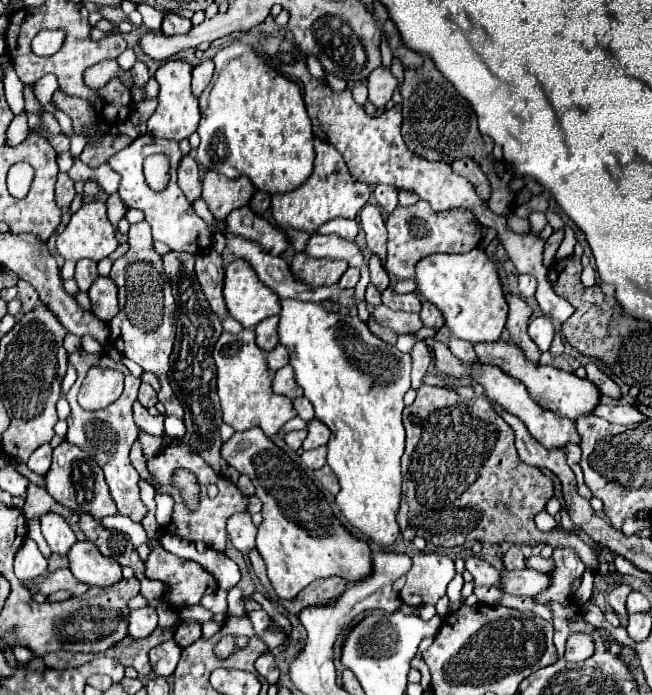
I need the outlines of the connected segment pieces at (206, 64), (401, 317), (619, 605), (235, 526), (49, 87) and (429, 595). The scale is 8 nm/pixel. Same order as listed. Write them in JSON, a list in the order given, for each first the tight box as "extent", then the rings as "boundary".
[{"extent":[192,60,214,96],"boundary":[[[202,60],[198,66],[192,70],[192,94],[200,96],[204,88],[210,84],[214,72],[214,62],[212,60]]]},{"extent":[370,306,422,334],"boundary":[[[378,306],[378,308],[370,308],[372,316],[378,320],[378,324],[394,330],[396,334],[406,334],[406,332],[416,332],[422,328],[420,316],[418,314],[406,314],[406,312],[394,312],[386,306]]]},{"extent":[606,584,632,618],"boundary":[[[616,584],[610,592],[608,592],[608,596],[606,596],[606,600],[608,600],[608,604],[612,606],[612,610],[620,616],[620,618],[626,618],[626,596],[632,592],[632,586],[628,586],[628,584]]]},{"extent":[228,512,256,552],"boundary":[[[238,512],[228,518],[228,536],[240,552],[250,552],[256,540],[256,526],[250,520],[248,512]]]},{"extent":[34,74,58,106],"boundary":[[[46,74],[42,76],[36,84],[34,84],[34,96],[46,106],[50,104],[52,94],[58,90],[58,78],[54,74]]]},{"extent":[400,554,454,606],"boundary":[[[416,554],[412,568],[406,572],[406,584],[400,598],[408,606],[436,604],[444,594],[448,582],[454,578],[454,562],[442,554]]]}]

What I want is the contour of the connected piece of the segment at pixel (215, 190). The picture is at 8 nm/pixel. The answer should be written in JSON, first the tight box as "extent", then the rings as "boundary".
{"extent":[202,170,256,220],"boundary":[[[208,170],[202,180],[202,198],[216,220],[224,220],[232,210],[248,206],[254,192],[256,188],[246,176],[230,180],[216,170]]]}

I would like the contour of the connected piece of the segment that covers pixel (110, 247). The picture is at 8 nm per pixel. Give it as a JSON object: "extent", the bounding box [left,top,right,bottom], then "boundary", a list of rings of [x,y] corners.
{"extent":[56,200,118,262],"boundary":[[[94,200],[94,202],[84,204],[78,212],[74,212],[68,226],[58,234],[56,248],[66,260],[74,260],[74,262],[82,258],[90,258],[98,262],[110,256],[118,248],[118,238],[116,238],[116,228],[110,224],[106,216],[106,204],[100,200]]]}

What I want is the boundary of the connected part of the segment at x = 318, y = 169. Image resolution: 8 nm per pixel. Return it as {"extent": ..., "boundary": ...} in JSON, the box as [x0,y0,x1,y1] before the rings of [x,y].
{"extent":[272,138,370,234],"boundary":[[[314,138],[314,172],[300,190],[292,190],[286,194],[272,196],[272,216],[280,228],[294,228],[314,234],[324,222],[334,218],[356,218],[356,214],[364,208],[370,198],[370,188],[366,184],[356,184],[350,176],[350,170],[330,142]]]}

